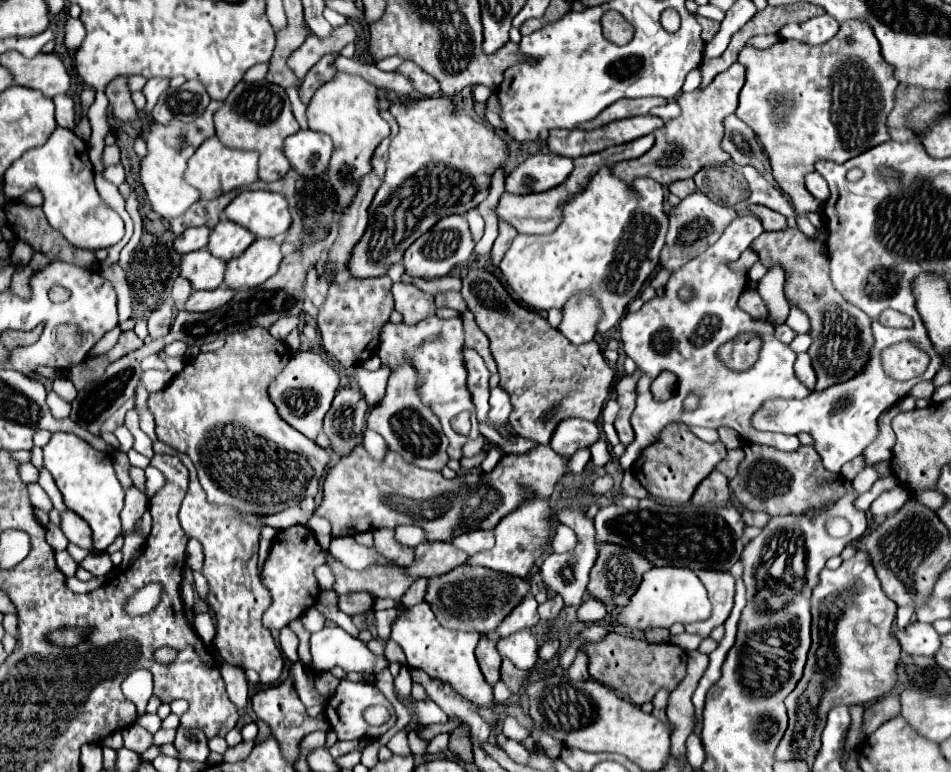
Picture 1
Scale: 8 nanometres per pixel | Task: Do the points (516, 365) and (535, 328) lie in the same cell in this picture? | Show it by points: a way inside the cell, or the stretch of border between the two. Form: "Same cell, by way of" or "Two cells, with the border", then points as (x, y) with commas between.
Same cell, by way of (519, 360)

